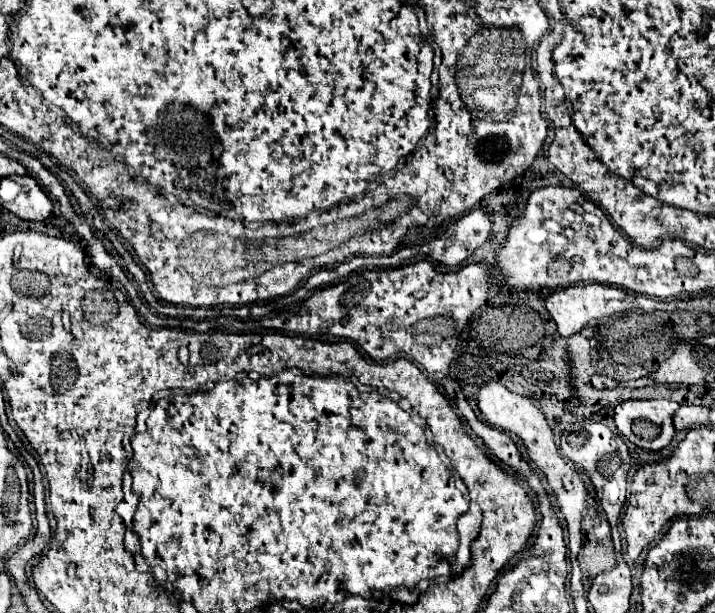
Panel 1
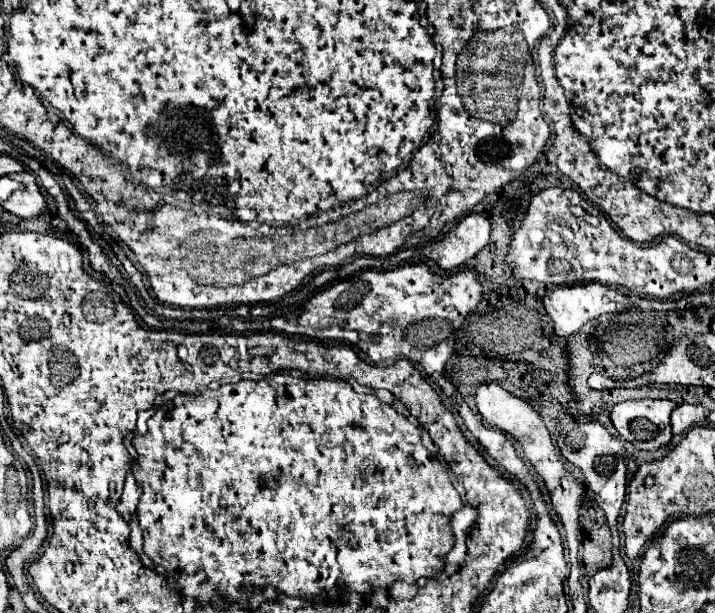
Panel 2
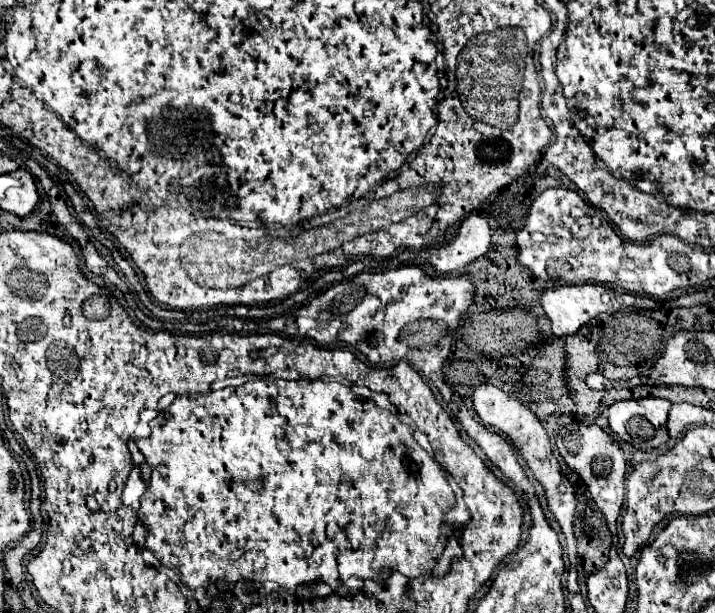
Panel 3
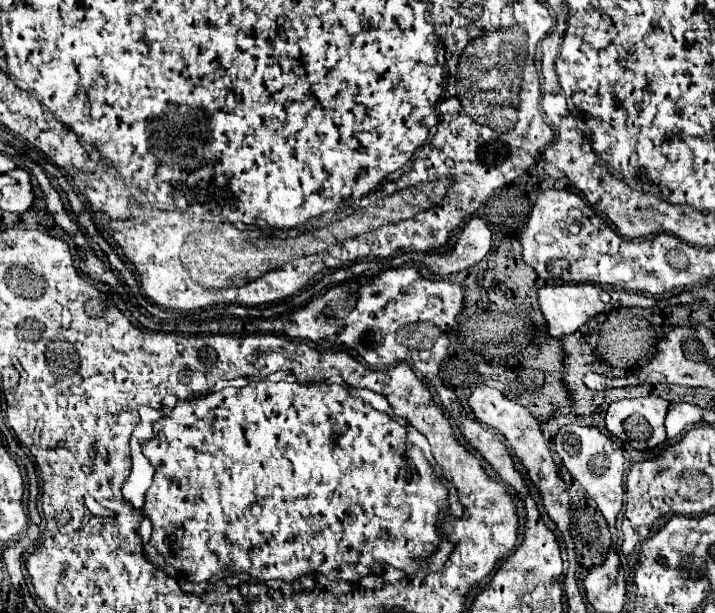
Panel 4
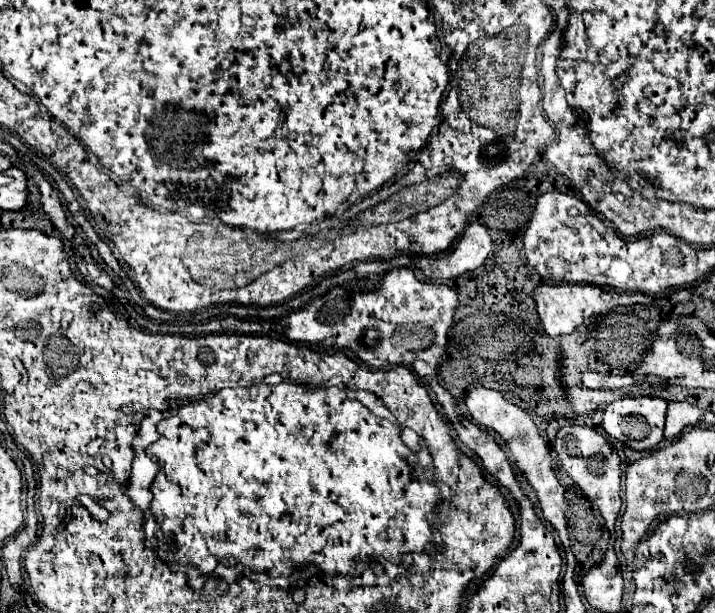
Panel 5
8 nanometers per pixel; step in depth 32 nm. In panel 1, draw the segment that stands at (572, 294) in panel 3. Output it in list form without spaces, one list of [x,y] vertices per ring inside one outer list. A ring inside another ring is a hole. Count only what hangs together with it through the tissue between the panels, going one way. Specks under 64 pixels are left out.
[[[586,284],[586,286],[568,286],[552,292],[546,298],[546,310],[550,312],[552,320],[556,322],[556,330],[560,336],[572,336],[582,330],[590,320],[622,314],[628,310],[628,294],[624,294],[618,288],[604,286],[604,284]]]

